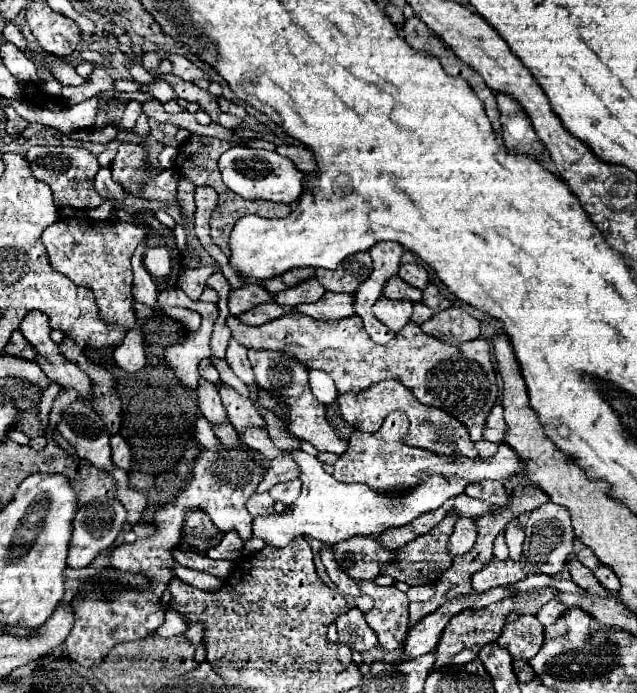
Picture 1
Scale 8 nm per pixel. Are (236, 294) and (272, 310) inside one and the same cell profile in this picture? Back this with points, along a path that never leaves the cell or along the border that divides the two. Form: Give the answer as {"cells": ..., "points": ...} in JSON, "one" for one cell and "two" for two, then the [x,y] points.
{"cells":"two","points":[[238,317],[245,311],[272,300]]}

